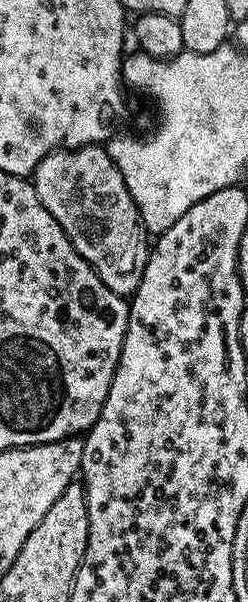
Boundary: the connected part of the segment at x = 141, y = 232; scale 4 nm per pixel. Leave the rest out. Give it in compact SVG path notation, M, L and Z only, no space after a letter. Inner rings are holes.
M105 146L53 151L36 165L32 182L40 205L56 217L76 253L88 261L100 281L104 281L112 293L133 296L140 277L144 277L148 232L132 201L132 193L128 193L128 185L124 185L124 177L120 177L120 169L116 169L112 157L108 157Z

